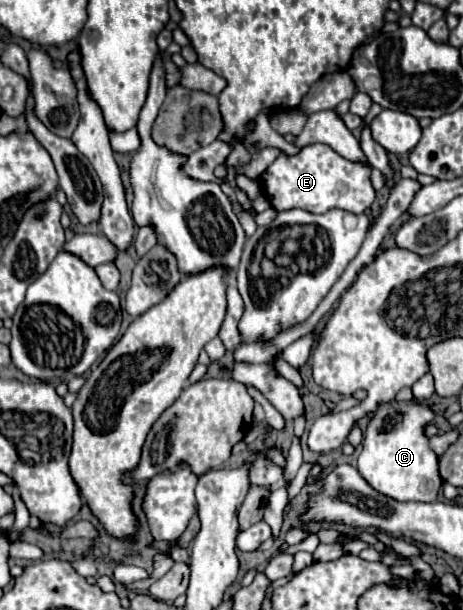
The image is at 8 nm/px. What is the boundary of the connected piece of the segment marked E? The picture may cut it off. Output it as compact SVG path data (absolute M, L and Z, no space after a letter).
M307 145L299 155L279 157L263 175L263 193L277 211L305 209L309 213L327 213L329 209L345 209L349 213L365 213L375 199L369 181L371 169L351 163L337 155L329 145Z

